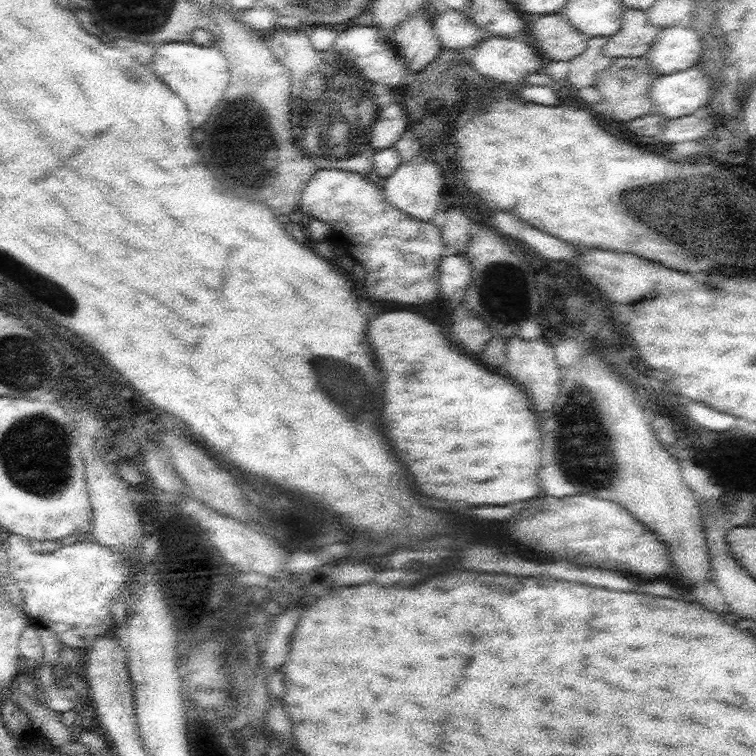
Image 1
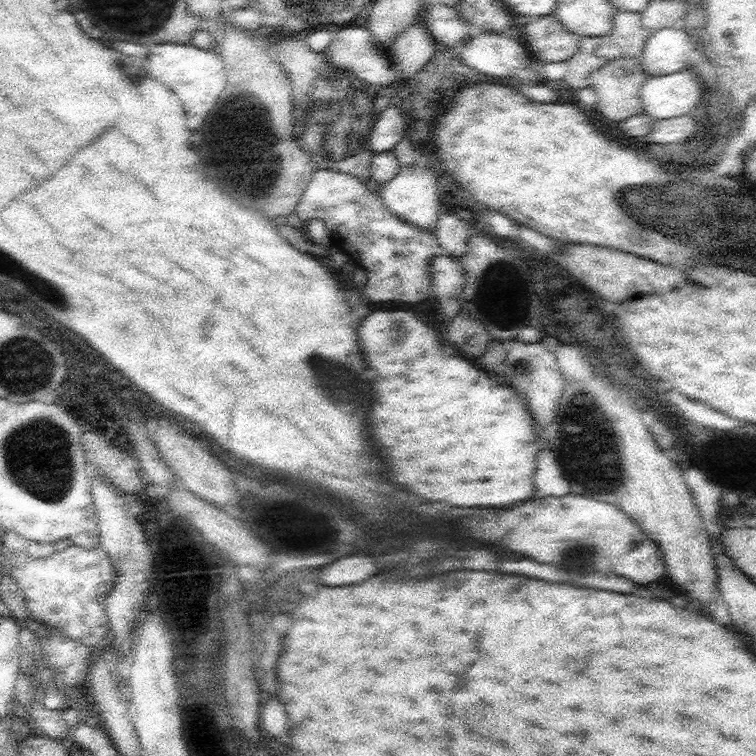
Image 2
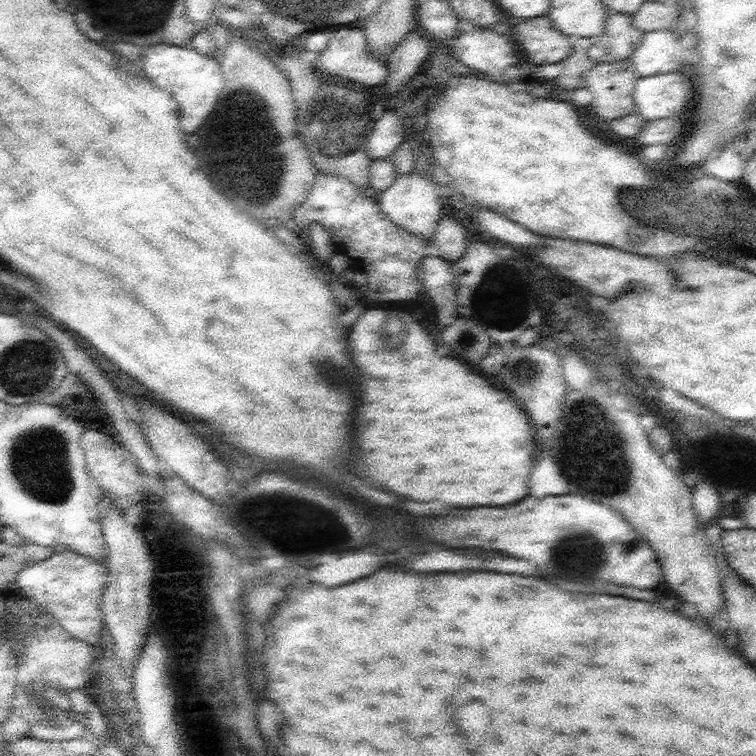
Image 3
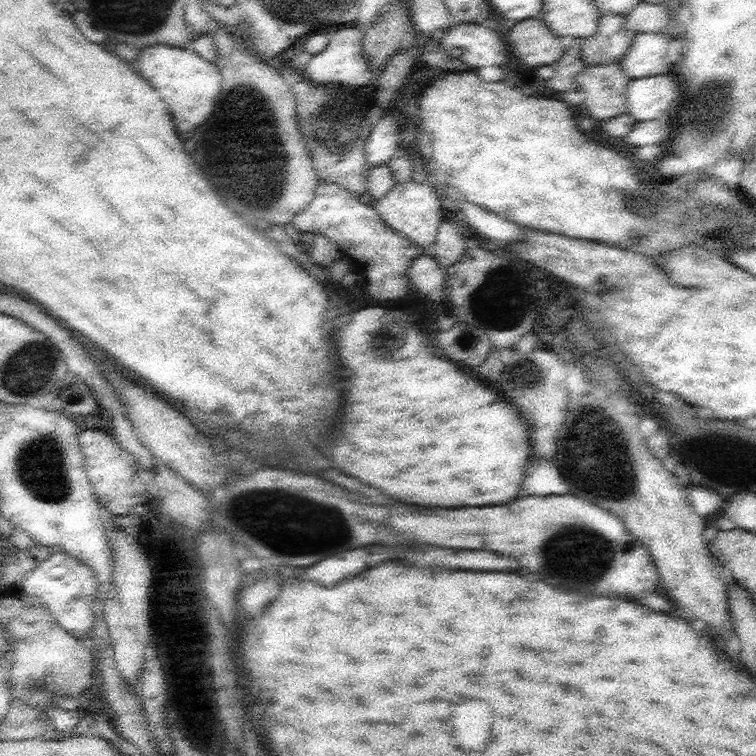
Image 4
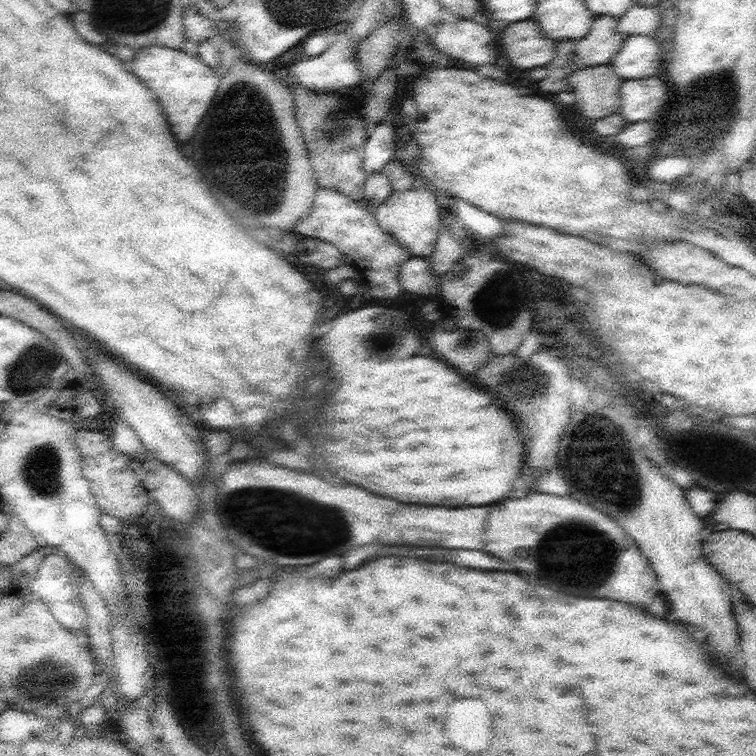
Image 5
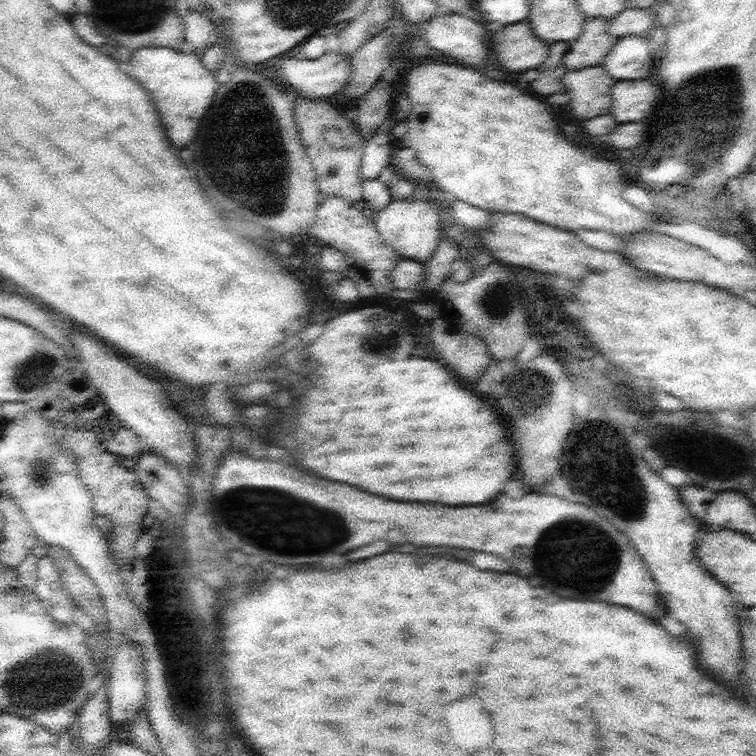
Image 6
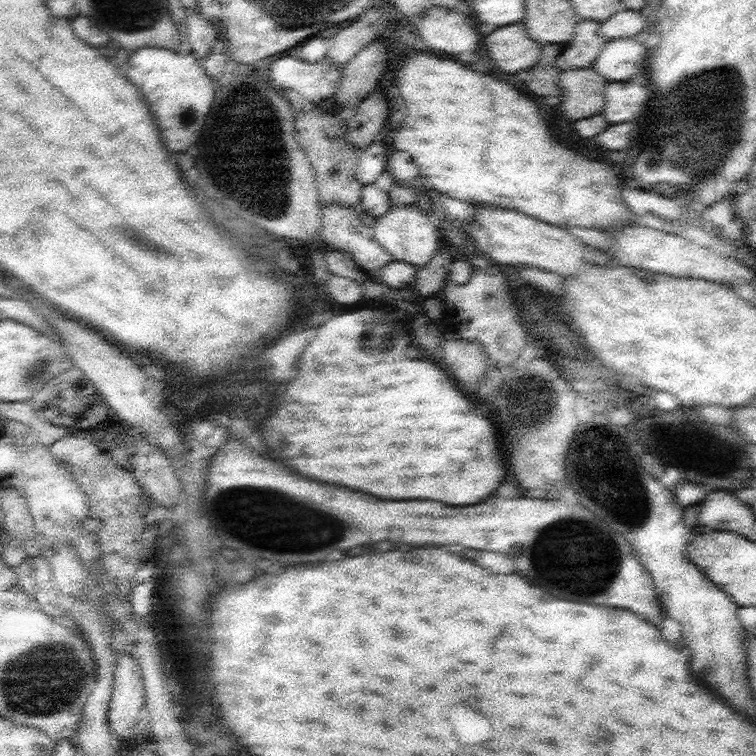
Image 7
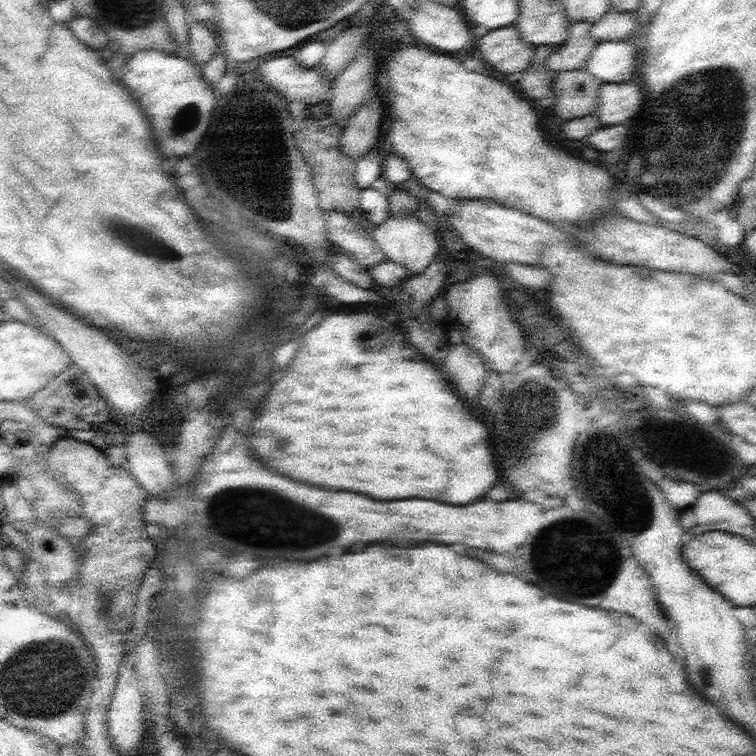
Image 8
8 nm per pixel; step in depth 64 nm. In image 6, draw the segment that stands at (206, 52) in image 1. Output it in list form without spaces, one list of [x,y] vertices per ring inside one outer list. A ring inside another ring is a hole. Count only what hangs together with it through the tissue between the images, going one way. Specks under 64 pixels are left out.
[[[141,48],[131,56],[127,70],[147,92],[151,92],[171,146],[177,150],[187,146],[193,140],[205,112],[211,108],[211,100],[219,88],[215,74],[207,70],[201,64],[201,58],[197,58],[191,50],[175,52],[171,48]]]

